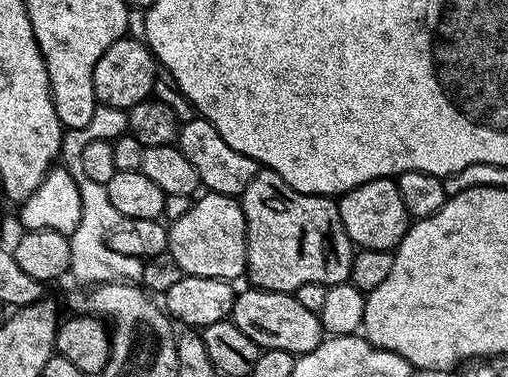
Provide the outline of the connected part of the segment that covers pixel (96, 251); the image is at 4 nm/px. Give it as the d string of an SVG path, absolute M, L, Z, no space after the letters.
M95 104L92 119L88 119L88 123L84 123L84 127L66 129L62 135L60 161L63 166L73 170L74 181L78 185L78 198L80 199L80 223L72 226L68 233L70 239L69 276L75 277L82 284L79 286L82 287L93 287L113 281L138 283L141 282L144 275L143 258L121 254L113 244L110 246L110 232L120 224L118 212L116 207L112 207L112 203L108 199L106 186L88 179L88 175L84 175L84 171L80 169L80 155L84 155L84 147L88 147L88 143L110 141L115 137L123 136L127 130L127 110Z

